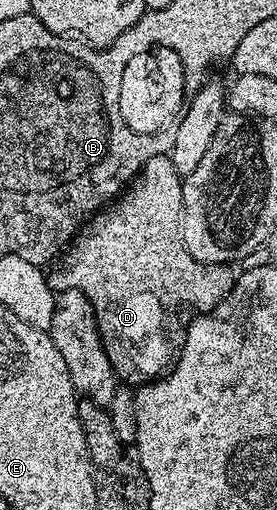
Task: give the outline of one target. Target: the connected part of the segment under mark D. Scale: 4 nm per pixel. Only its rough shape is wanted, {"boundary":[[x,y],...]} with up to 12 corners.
{"boundary":[[151,157],[47,271],[93,304],[114,376],[170,366],[161,299],[204,313],[230,264],[181,239],[182,182]]}

